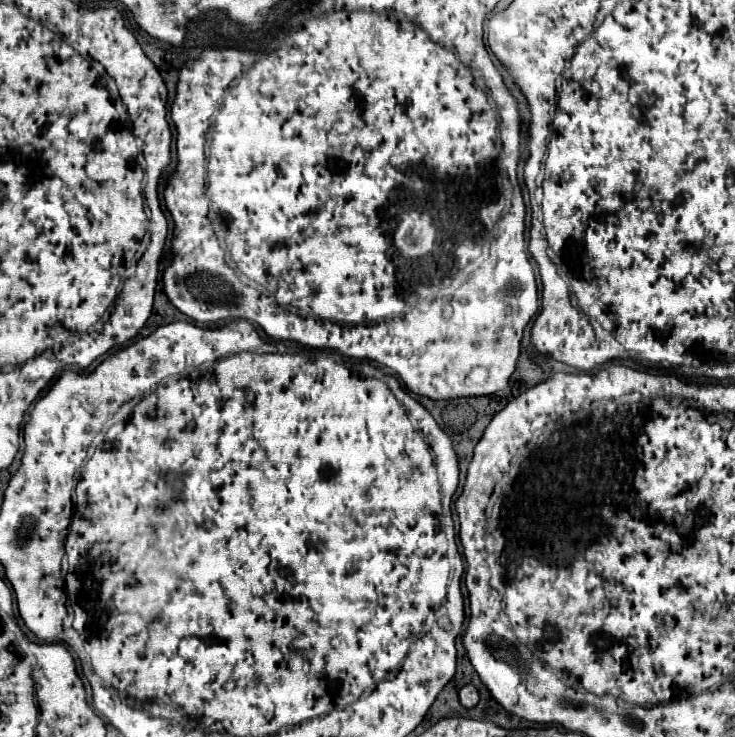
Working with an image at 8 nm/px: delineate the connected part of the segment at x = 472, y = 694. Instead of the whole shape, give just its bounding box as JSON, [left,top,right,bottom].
[459,685,479,707]

